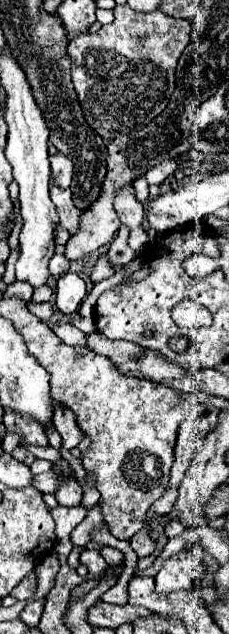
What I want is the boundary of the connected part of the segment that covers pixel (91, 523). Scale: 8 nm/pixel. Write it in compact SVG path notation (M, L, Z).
M95 505L93 509L87 511L87 517L71 531L71 541L73 545L89 545L91 543L91 533L103 523L101 517L101 507Z

